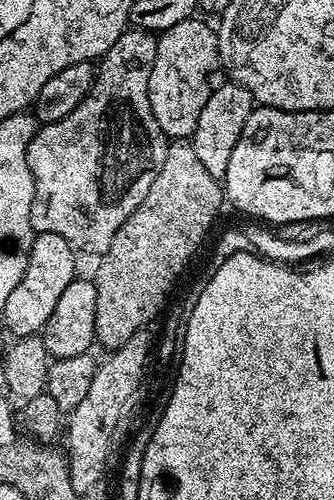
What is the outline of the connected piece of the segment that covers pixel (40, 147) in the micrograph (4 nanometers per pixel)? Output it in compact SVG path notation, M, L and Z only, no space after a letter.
M128 28L108 48L96 66L92 88L64 120L47 122L35 133L26 146L26 163L34 177L34 199L30 205L30 227L35 235L55 234L64 236L79 255L101 256L112 244L112 236L140 206L140 200L148 196L152 180L164 156L168 139L156 124L152 112L148 84L152 76L152 64L156 64L157 37L149 30Z

